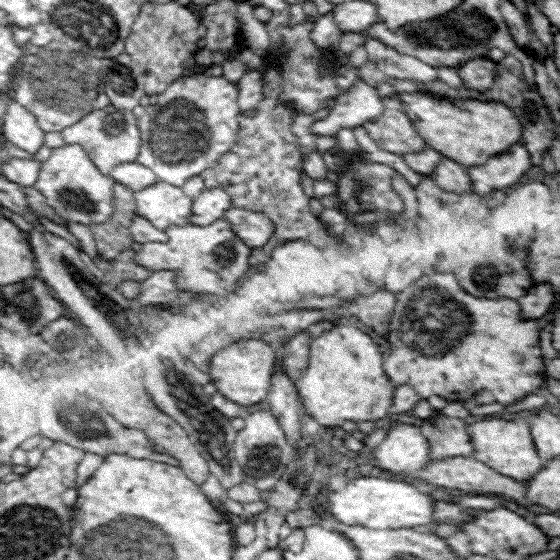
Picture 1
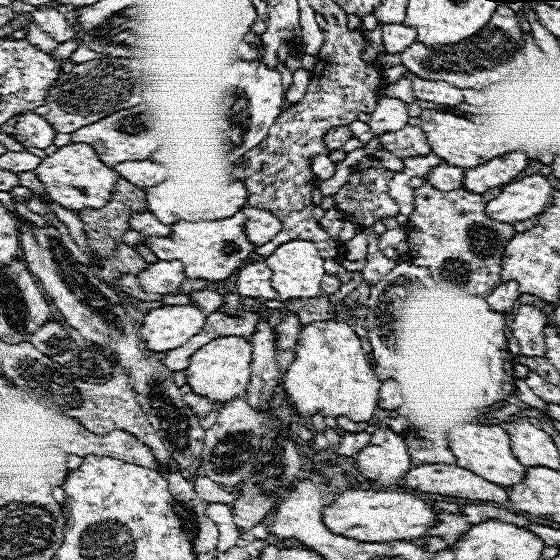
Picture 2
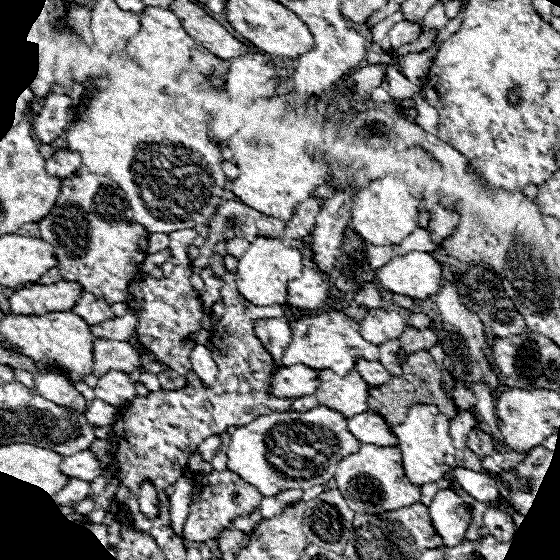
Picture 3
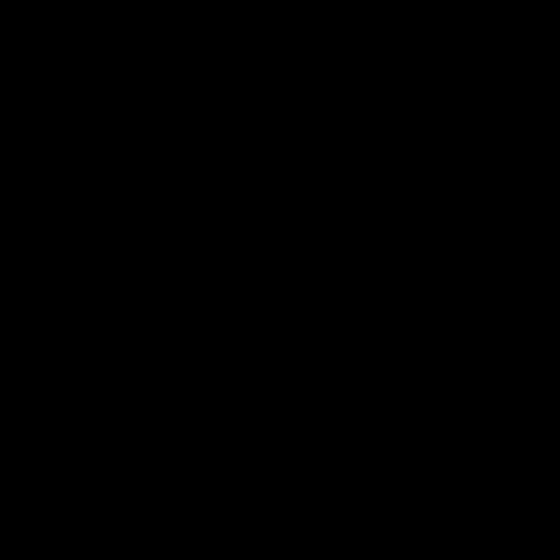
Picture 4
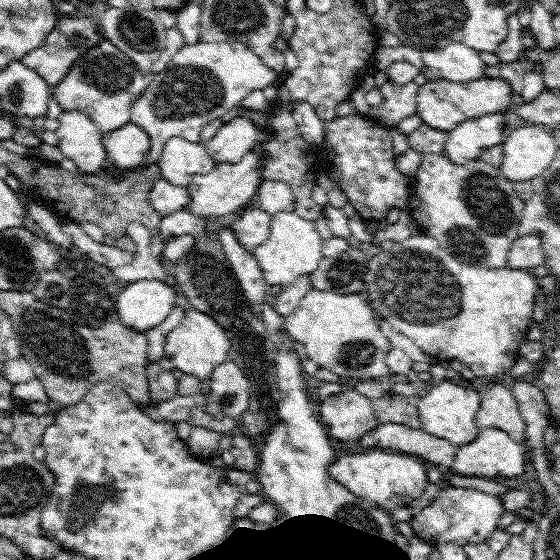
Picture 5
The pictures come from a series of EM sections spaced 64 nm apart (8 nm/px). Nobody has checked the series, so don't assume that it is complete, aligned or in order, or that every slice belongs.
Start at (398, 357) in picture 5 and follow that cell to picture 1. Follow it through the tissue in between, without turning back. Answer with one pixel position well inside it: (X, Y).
(405, 399)

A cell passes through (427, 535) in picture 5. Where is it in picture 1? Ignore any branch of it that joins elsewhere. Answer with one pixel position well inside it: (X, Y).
(500, 533)

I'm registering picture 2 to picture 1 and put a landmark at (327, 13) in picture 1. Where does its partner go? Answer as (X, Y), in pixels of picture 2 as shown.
(373, 34)

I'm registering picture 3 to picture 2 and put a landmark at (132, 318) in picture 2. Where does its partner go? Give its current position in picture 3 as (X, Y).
(434, 304)

